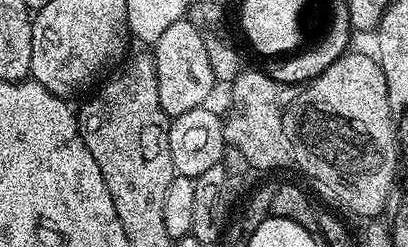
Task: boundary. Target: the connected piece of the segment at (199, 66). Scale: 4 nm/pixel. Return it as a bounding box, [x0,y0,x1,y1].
[154,19,218,117]

